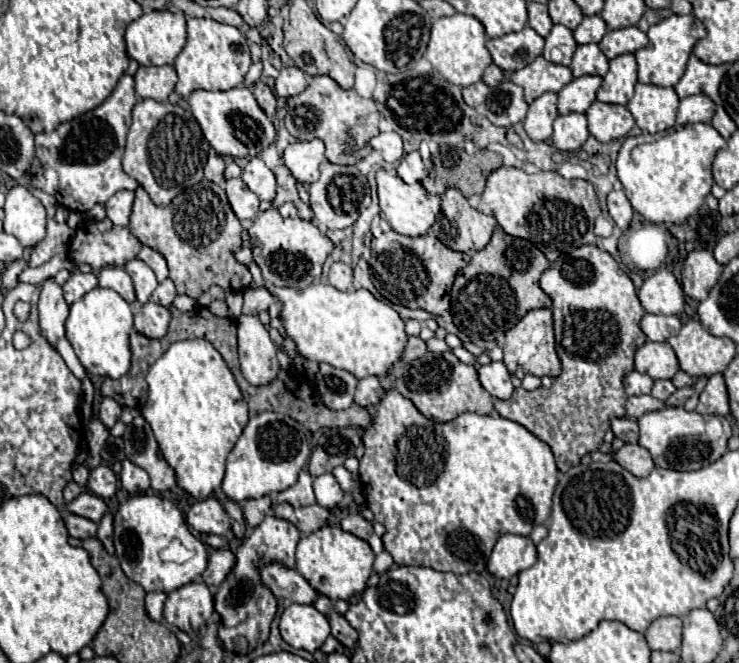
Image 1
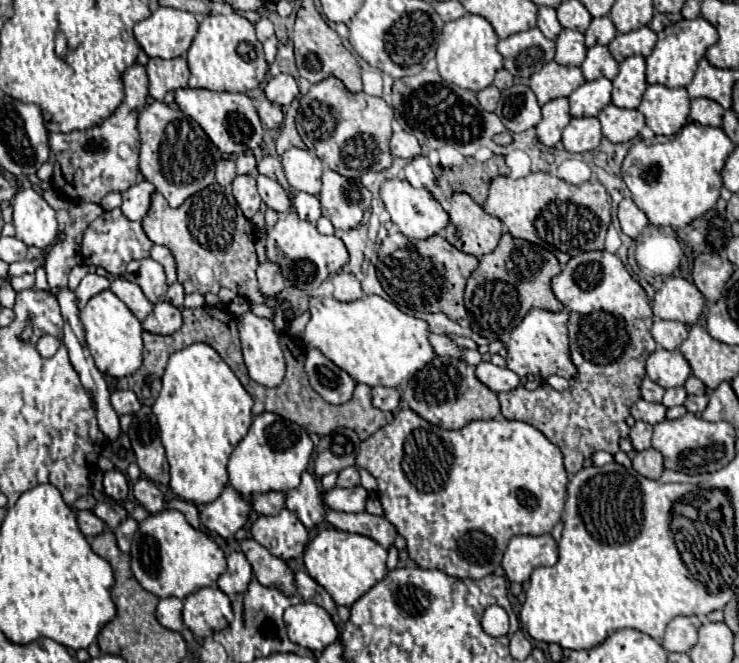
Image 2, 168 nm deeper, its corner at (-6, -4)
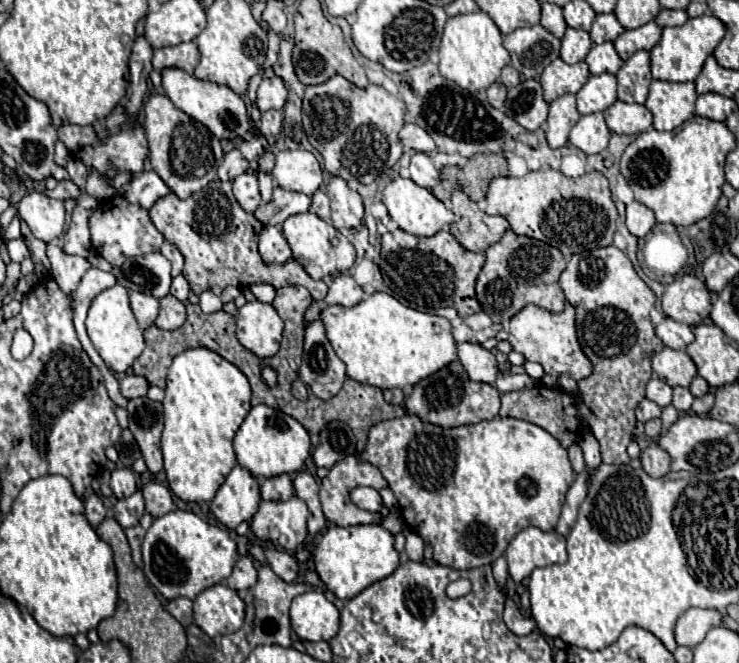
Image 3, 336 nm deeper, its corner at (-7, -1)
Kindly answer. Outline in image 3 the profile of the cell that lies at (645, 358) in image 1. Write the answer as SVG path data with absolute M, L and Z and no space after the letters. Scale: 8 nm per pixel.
M663 347L659 353L655 353L651 357L651 365L655 375L671 387L689 387L697 375L693 359L685 351L675 351L669 347Z

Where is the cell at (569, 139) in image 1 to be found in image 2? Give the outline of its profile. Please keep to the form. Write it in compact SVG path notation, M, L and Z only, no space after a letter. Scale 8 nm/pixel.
M597 117L572 118L562 134L562 144L572 154L594 150L600 140L602 130Z

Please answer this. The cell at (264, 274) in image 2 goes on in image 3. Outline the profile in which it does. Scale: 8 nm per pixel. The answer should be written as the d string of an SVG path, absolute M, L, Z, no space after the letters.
M265 227L259 237L259 255L267 265L283 265L291 259L291 249L279 227Z

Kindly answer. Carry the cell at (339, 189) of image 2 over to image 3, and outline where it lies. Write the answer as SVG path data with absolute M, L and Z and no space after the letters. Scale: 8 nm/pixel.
M331 175L327 183L327 197L331 201L331 223L337 229L359 227L363 221L363 199L357 191L349 189L347 181Z

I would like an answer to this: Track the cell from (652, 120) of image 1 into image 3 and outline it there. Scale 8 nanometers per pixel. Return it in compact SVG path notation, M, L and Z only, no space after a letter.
M653 81L645 107L653 113L653 127L657 131L673 131L693 117L695 99L693 83Z

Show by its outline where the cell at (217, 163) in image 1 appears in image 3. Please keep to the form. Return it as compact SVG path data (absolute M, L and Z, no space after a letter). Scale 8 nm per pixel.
M231 149L229 153L225 153L225 159L217 169L217 177L221 181L233 181L237 175L245 173L247 169L249 169L249 161L237 149Z

